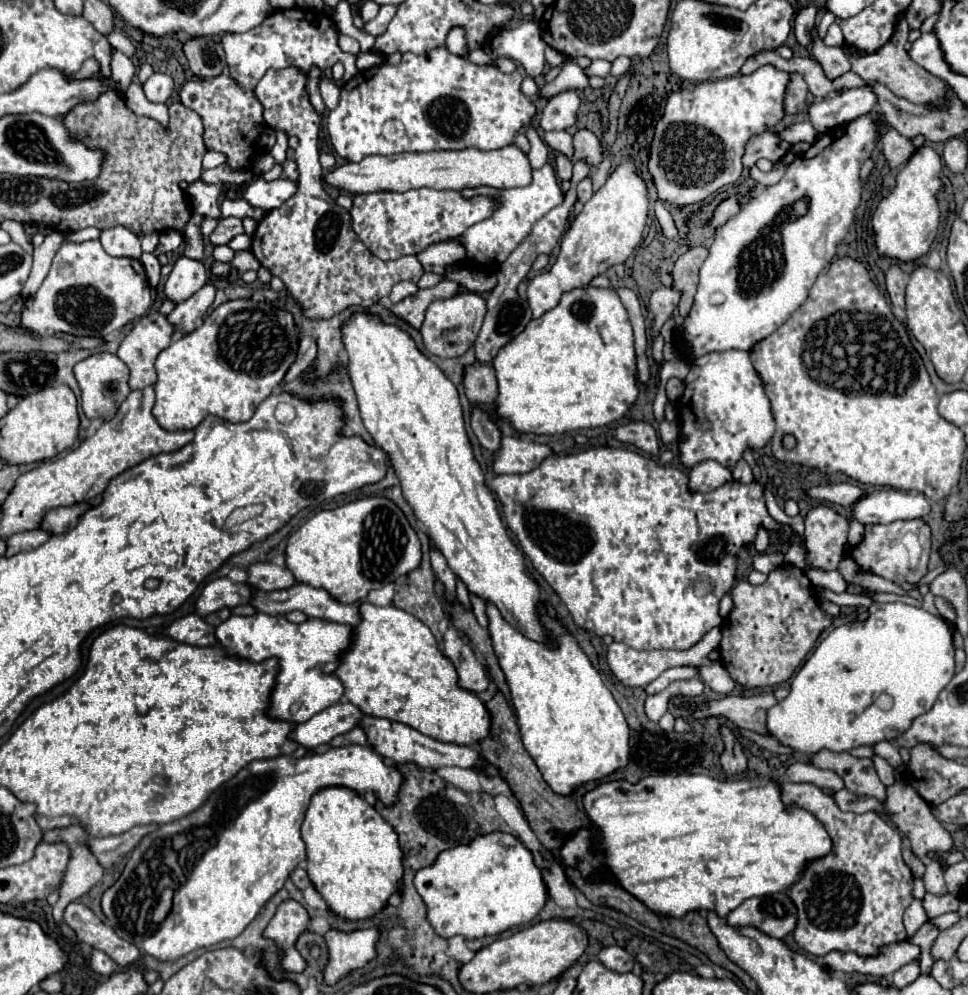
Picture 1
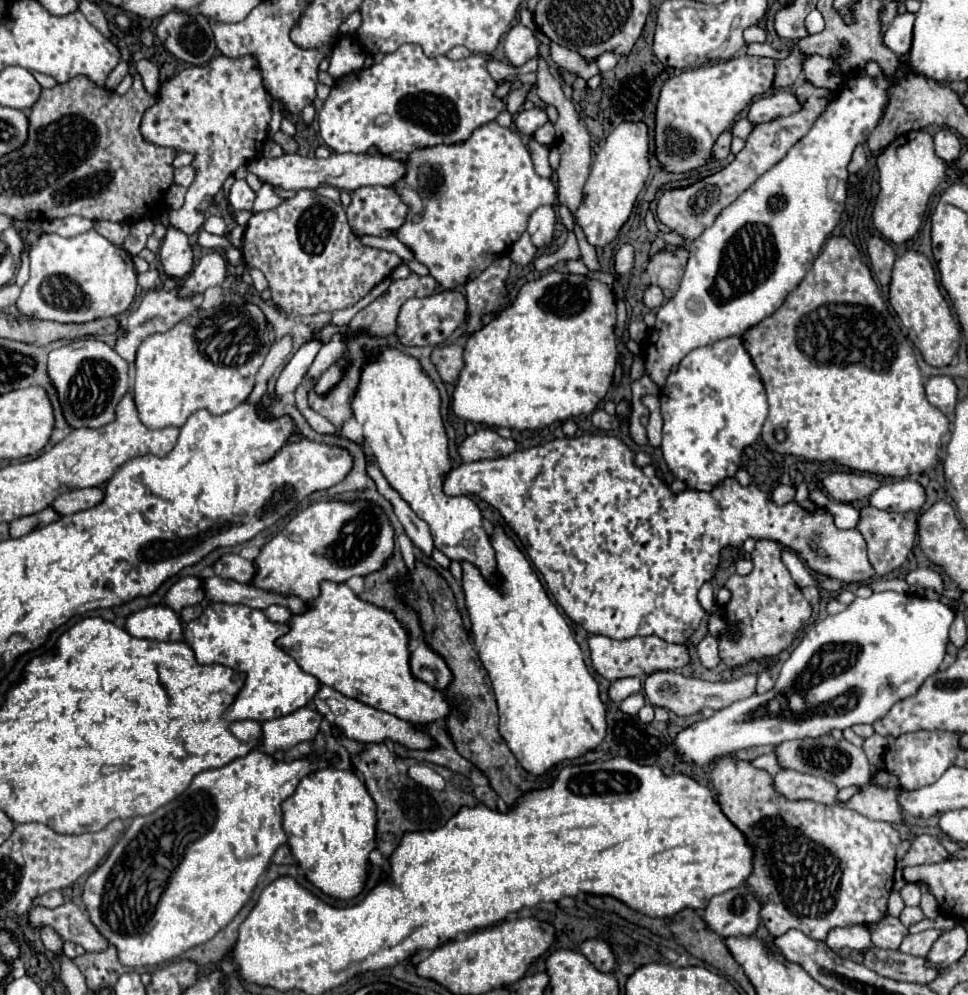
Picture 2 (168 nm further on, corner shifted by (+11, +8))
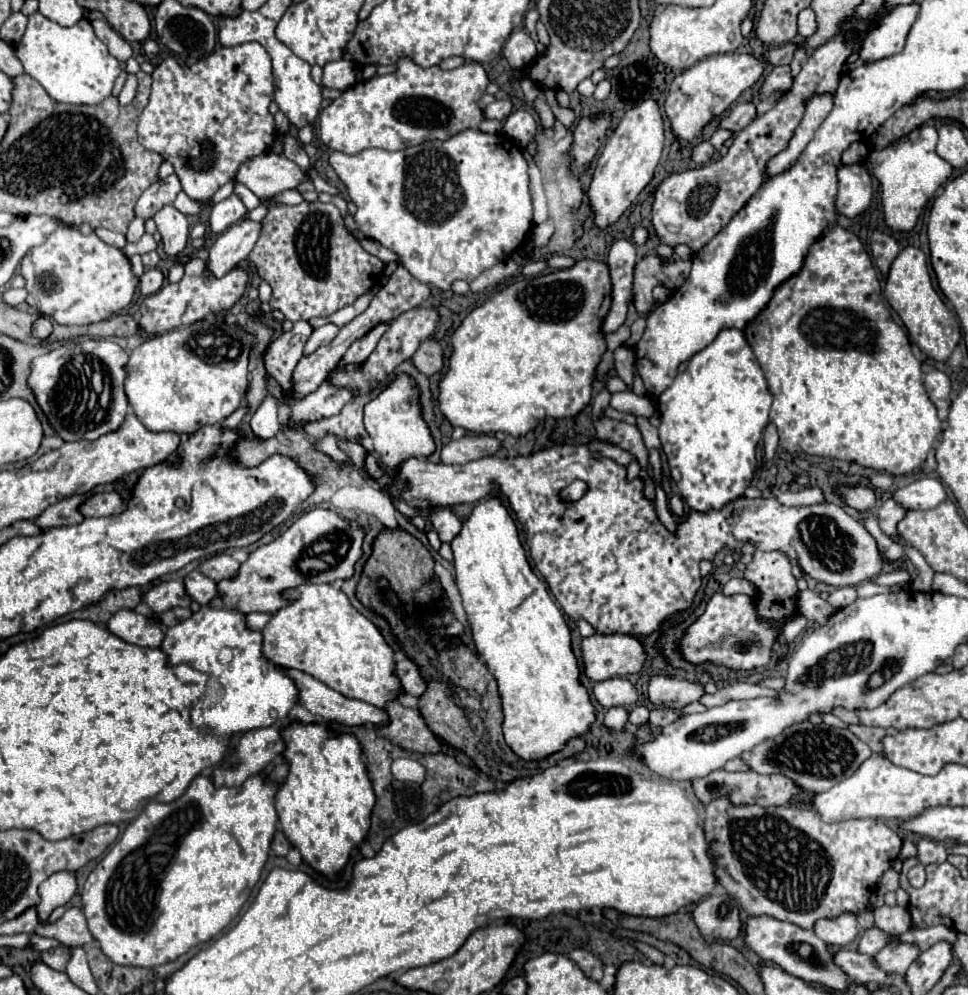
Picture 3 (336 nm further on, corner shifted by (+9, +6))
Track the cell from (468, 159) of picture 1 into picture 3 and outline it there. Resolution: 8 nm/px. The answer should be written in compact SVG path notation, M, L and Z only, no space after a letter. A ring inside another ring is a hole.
M264 152L256 158L248 158L234 176L234 184L244 184L260 200L296 188L304 180L308 180L304 170L300 170L286 156L274 152Z

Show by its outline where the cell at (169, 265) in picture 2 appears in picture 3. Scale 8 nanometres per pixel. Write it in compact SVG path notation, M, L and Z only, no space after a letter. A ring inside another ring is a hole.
M164 206L156 216L154 222L158 226L158 232L162 234L164 252L168 256L176 256L184 250L188 242L188 220L186 214L176 210L174 206Z

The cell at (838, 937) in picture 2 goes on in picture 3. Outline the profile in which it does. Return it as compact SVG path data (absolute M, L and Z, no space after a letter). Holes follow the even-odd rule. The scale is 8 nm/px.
M840 914L836 918L820 918L814 924L814 934L828 946L846 946L858 934L858 922L854 914Z

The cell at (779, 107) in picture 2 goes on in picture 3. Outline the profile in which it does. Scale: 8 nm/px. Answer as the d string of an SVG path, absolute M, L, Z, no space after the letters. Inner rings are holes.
M734 104L726 116L720 118L718 128L724 130L732 130L732 132L740 132L744 126L748 126L756 116L756 108L754 104Z

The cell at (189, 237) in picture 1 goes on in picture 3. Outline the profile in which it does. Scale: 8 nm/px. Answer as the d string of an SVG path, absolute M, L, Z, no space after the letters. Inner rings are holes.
M246 42L232 48L218 48L210 56L192 66L180 66L174 58L166 58L152 72L152 94L138 120L138 142L158 152L174 166L182 190L194 200L210 200L218 188L232 180L238 166L250 156L258 156L272 148L276 140L274 116L268 112L274 100L272 62L266 48L258 42Z

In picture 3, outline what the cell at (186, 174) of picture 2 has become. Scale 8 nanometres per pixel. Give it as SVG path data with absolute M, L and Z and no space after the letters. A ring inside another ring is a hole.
M170 174L168 178L154 182L138 198L138 202L134 206L136 216L144 218L144 220L152 218L160 208L164 208L166 204L172 204L180 190L182 190L182 186L180 186L180 180L176 178L176 174Z

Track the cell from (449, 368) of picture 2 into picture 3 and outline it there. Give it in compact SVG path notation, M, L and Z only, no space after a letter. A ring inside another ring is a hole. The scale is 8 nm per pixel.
M424 340L412 356L412 364L426 376L442 370L442 348L436 340Z

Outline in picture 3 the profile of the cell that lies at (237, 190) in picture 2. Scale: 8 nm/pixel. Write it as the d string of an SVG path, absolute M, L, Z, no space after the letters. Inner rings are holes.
M230 196L222 202L216 202L210 210L210 218L208 218L208 226L214 234L222 234L226 228L230 228L232 224L236 224L238 220L242 220L246 216L246 208L240 202L238 196Z

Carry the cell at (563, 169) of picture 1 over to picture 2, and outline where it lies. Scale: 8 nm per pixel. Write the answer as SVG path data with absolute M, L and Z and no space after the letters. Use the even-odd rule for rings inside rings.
M546 122L542 128L538 128L534 132L534 140L546 148L552 148L554 146L554 126L550 122Z

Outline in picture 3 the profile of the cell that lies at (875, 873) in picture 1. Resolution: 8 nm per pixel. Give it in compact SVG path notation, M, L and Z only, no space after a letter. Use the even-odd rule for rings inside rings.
M718 798L716 802L710 802L706 806L706 812L704 812L704 832L706 832L706 840L710 844L710 854L714 856L714 876L716 876L716 882L720 886L724 886L724 890L740 904L740 908L746 912L746 914L752 914L752 916L760 916L760 914L766 914L766 916L772 916L776 920L784 920L784 922L792 922L804 930L812 930L814 922L818 918L836 918L844 912L852 912L852 914L858 914L862 912L864 908L868 908L870 904L870 896L872 892L876 890L876 882L878 878L884 874L884 870L888 870L892 866L892 862L898 858L898 852L902 848L902 838L892 830L888 828L884 822L878 822L878 820L844 820L844 822L836 822L836 824L826 824L826 822L820 822L820 818L816 818L816 812L814 810L808 810L808 808L790 808L790 806L772 806L772 808L762 808L762 806L732 806L728 802L728 798Z

